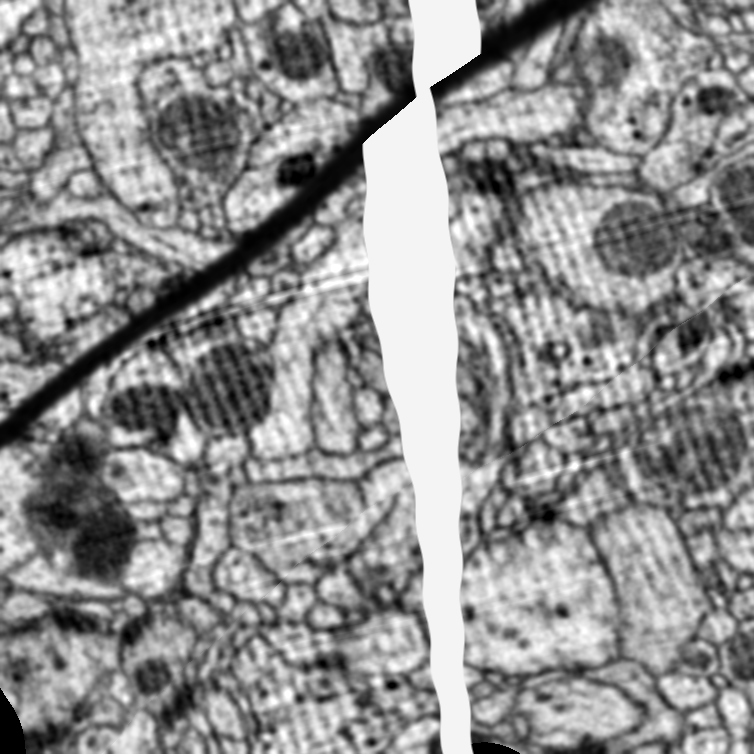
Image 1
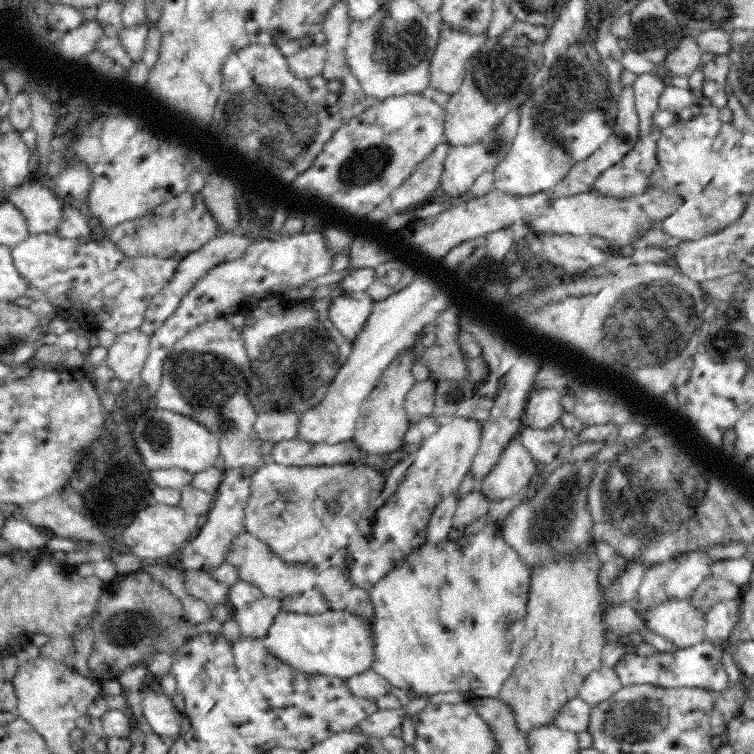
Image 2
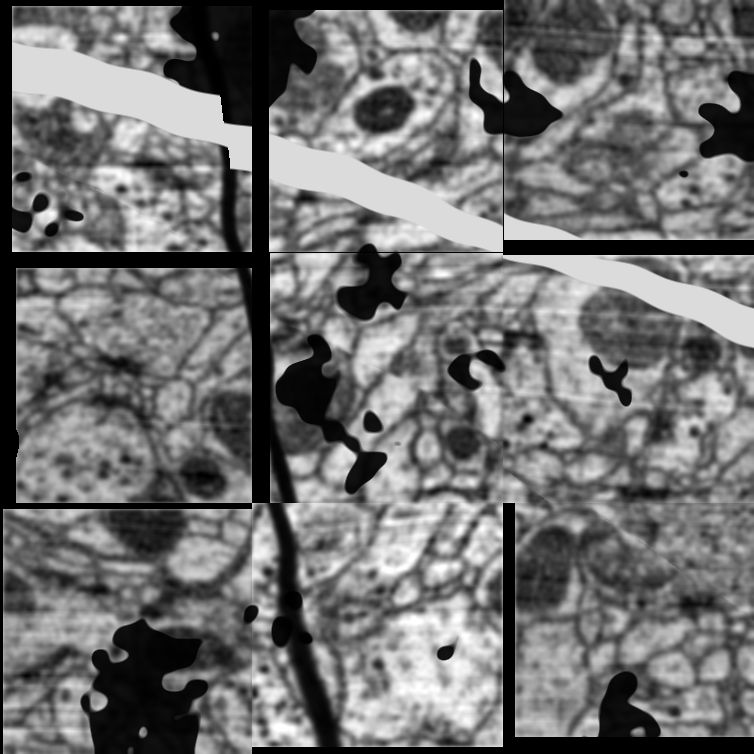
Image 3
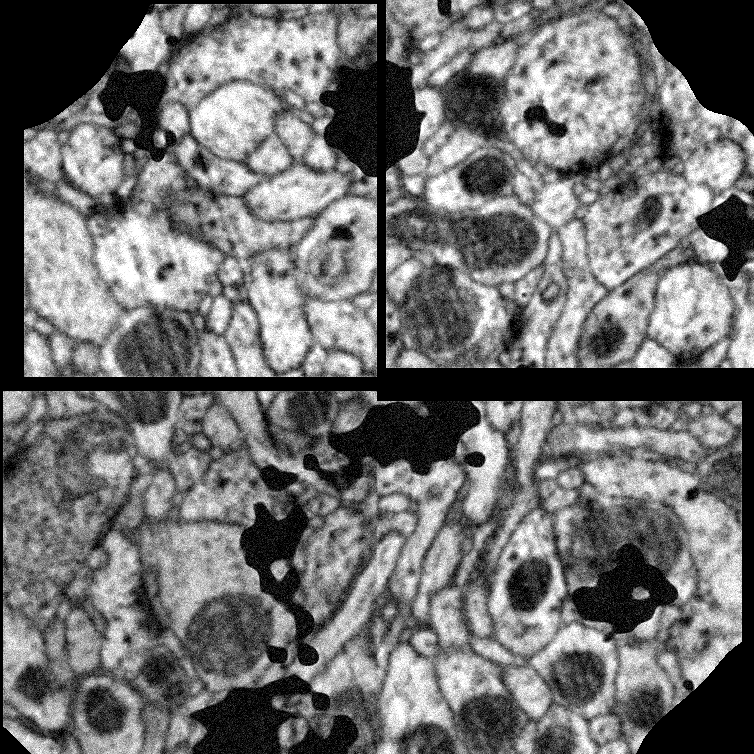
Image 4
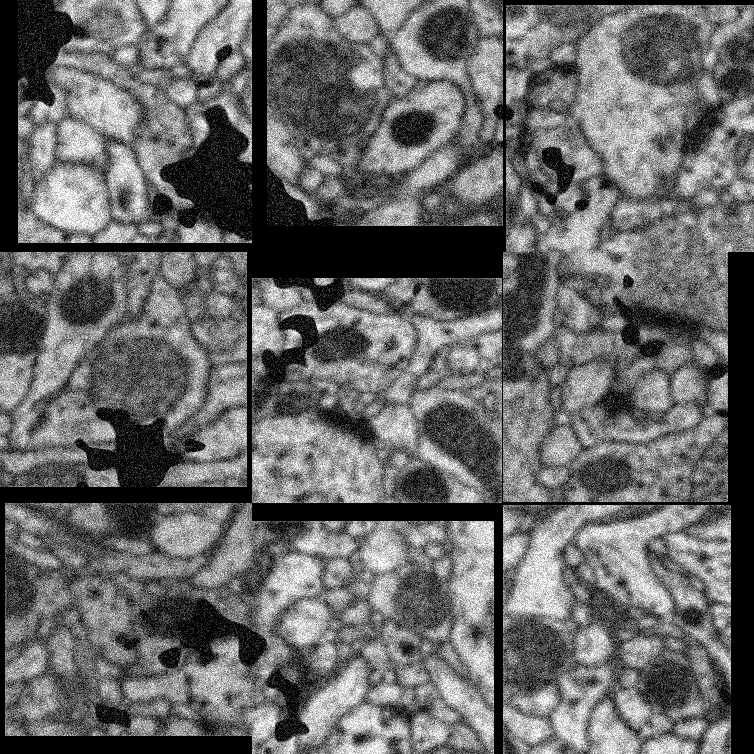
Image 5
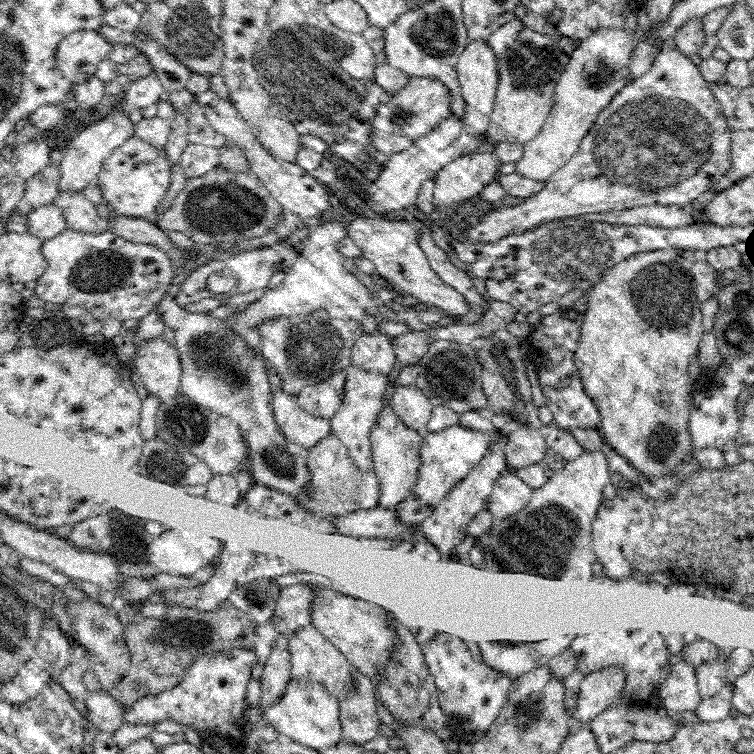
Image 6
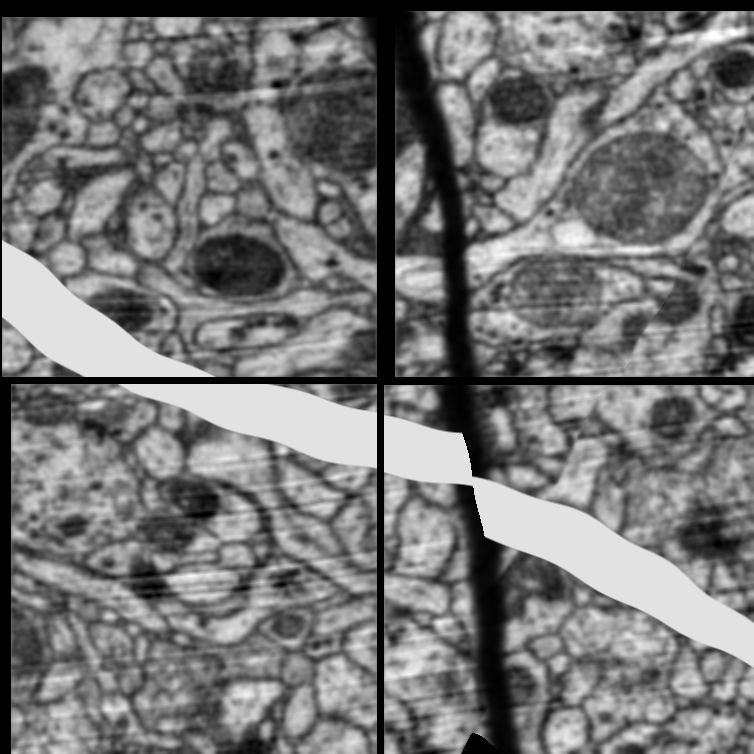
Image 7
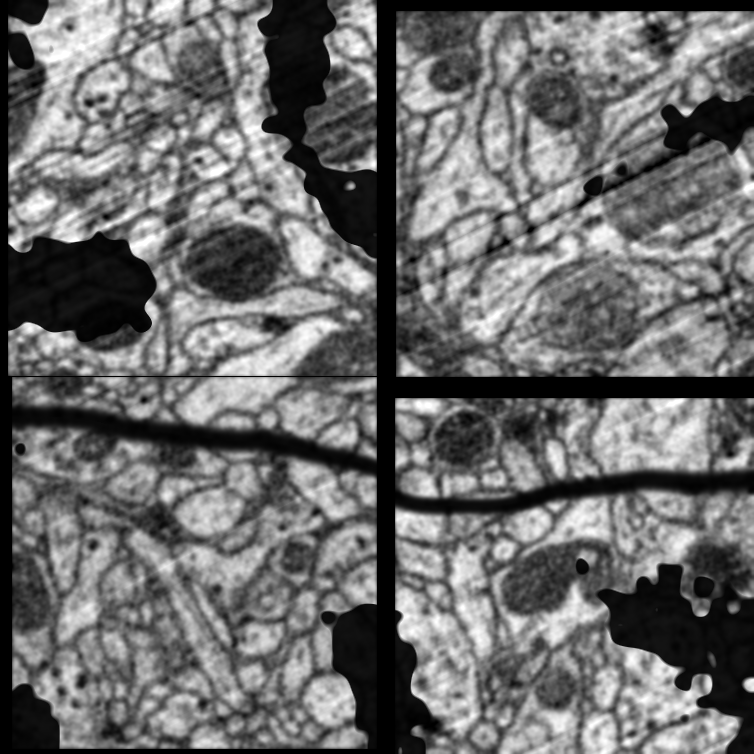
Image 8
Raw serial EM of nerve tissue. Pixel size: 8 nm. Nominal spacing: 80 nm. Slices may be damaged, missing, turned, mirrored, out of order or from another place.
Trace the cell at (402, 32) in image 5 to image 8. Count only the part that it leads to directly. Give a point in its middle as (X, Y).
(438, 81)

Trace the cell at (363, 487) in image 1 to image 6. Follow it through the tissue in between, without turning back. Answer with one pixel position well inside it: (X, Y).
(447, 457)

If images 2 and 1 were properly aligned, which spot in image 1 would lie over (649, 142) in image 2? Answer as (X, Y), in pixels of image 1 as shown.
(581, 30)

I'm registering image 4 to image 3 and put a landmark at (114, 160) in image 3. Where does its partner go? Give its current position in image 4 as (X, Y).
(739, 333)

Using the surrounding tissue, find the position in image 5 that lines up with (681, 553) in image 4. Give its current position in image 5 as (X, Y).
(281, 39)

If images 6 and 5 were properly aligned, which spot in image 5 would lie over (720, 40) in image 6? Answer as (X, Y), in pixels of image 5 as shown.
(207, 277)

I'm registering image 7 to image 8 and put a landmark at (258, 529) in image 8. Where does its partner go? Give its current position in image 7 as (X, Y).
(261, 601)

